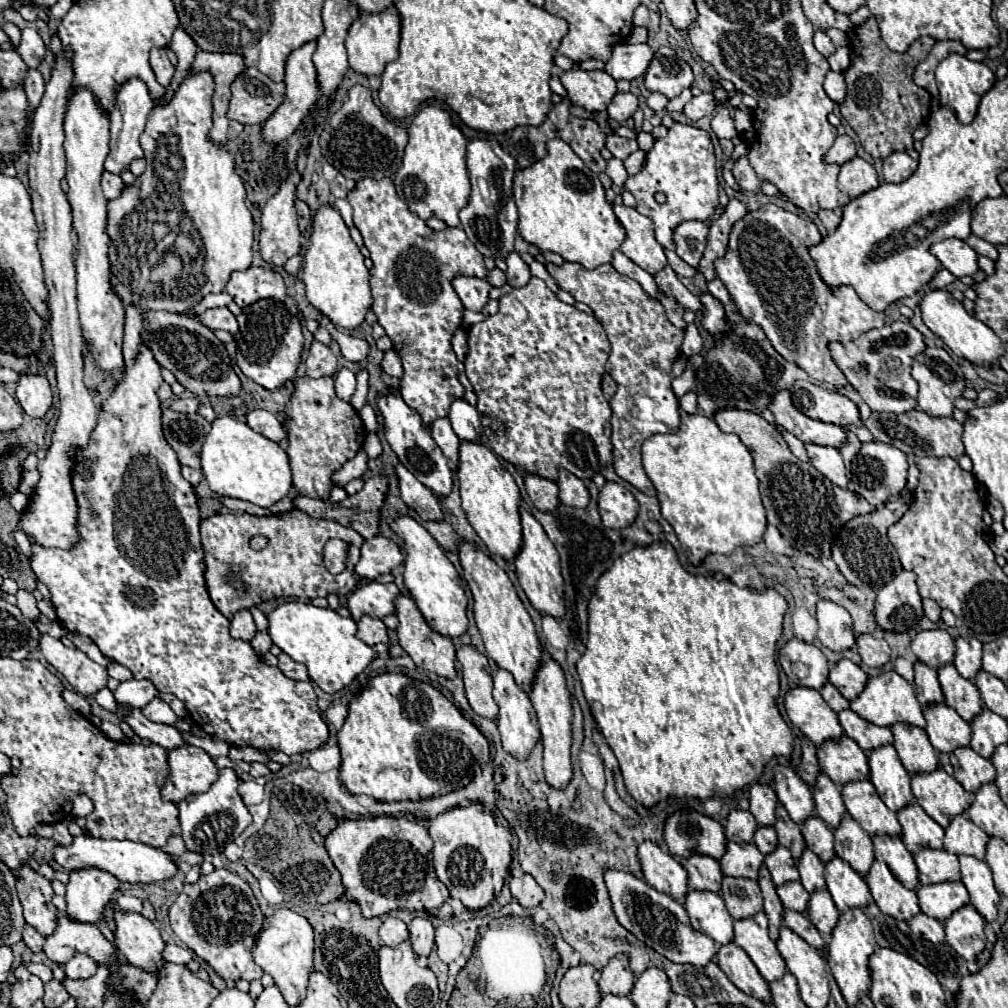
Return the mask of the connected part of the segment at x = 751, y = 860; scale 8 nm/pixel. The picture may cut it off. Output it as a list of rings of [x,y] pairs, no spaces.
[[[730,841],[726,843],[726,853],[720,859],[720,867],[724,875],[756,879],[762,861],[764,861],[764,855],[758,851],[754,843]]]

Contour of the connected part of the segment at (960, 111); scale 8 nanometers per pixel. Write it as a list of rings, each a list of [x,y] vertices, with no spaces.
[[[950,53],[936,69],[936,81],[938,81],[938,89],[940,89],[940,99],[942,99],[942,105],[950,107],[956,117],[962,121],[962,123],[970,123],[974,117],[976,117],[976,111],[978,111],[978,103],[982,99],[984,93],[988,93],[994,83],[996,83],[996,75],[994,71],[984,65],[984,63],[978,63],[978,61],[970,61],[958,53]]]

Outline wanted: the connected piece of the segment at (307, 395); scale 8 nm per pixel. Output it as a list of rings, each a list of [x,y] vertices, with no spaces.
[[[330,377],[294,379],[294,391],[284,417],[288,429],[288,455],[294,483],[304,483],[304,489],[298,489],[298,493],[306,497],[328,495],[334,487],[330,475],[340,469],[348,459],[352,459],[364,443],[366,429],[362,419],[350,403],[336,397],[334,381]]]

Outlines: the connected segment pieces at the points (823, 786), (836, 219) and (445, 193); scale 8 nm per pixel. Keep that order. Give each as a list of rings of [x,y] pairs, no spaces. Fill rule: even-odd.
[[[818,773],[816,783],[812,787],[812,795],[814,795],[814,805],[816,805],[816,815],[836,829],[842,815],[846,813],[846,807],[844,807],[838,787],[826,773]]]
[[[820,209],[820,211],[818,211],[818,219],[820,219],[820,223],[826,227],[828,233],[834,231],[834,229],[838,227],[838,223],[840,223],[840,215],[836,215],[834,211],[826,211],[826,209]]]
[[[432,103],[422,107],[408,127],[408,145],[402,167],[394,175],[394,185],[402,201],[420,219],[438,217],[448,227],[458,227],[458,213],[470,197],[470,179],[466,171],[466,137],[454,125],[450,111]]]

